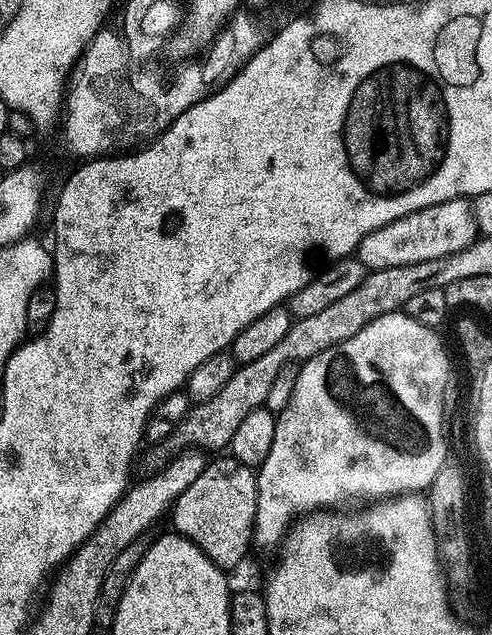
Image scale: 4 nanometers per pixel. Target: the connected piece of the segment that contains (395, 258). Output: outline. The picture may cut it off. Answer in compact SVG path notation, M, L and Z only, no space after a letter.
M454 198L429 208L421 208L417 212L409 212L409 216L401 216L401 220L393 220L393 224L377 228L377 232L369 232L369 236L361 240L357 257L368 271L397 268L401 264L421 264L421 260L435 260L459 252L474 242L476 237L470 201Z

